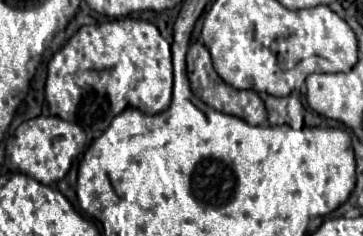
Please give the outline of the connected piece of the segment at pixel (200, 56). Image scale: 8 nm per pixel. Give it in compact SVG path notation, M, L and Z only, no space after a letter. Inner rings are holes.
M194 42L188 50L188 56L186 56L186 64L188 64L188 78L190 78L190 84L192 84L192 92L196 94L196 98L200 98L202 102L206 102L208 106L212 106L214 110L220 110L220 112L226 112L226 114L232 114L232 116L240 116L244 118L248 124L262 124L268 120L268 114L266 114L266 108L264 108L264 102L262 98L258 96L256 90L236 90L232 88L230 84L226 84L214 70L212 66L212 58L210 58L210 52L200 44L200 42ZM252 102L252 116L246 116L246 108L248 104Z

